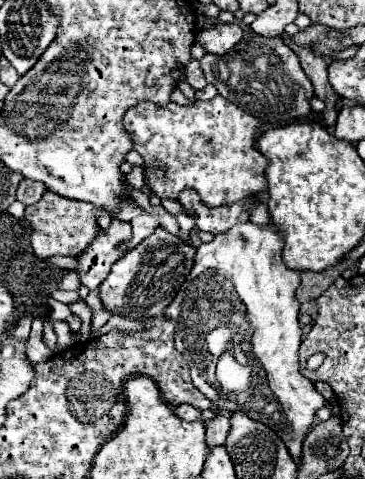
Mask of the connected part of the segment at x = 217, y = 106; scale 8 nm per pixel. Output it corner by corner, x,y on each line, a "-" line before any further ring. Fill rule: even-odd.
220,94
208,102
196,100
192,106
178,106
172,102
168,104
166,110
146,102
126,112
124,126
134,140
134,150
146,160
146,168
144,168
146,182
152,188
152,192
160,198
164,196
176,198
184,188
192,188
200,194
200,198
208,206
220,206
220,204
238,202
248,196
256,196
264,192
268,186
264,178
268,160
256,148
256,138
258,138
256,134
260,134
258,118
246,114
244,110
240,110
236,104
228,102

